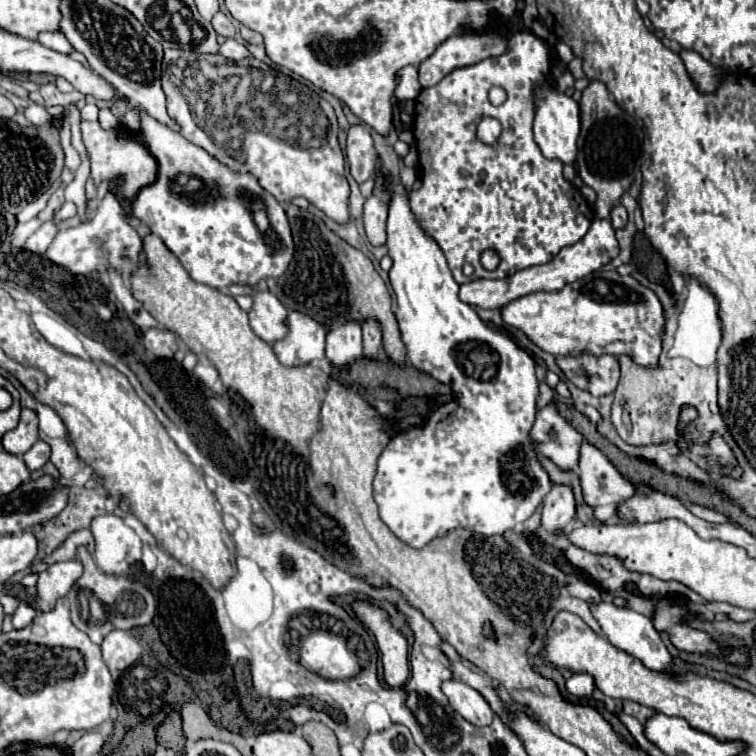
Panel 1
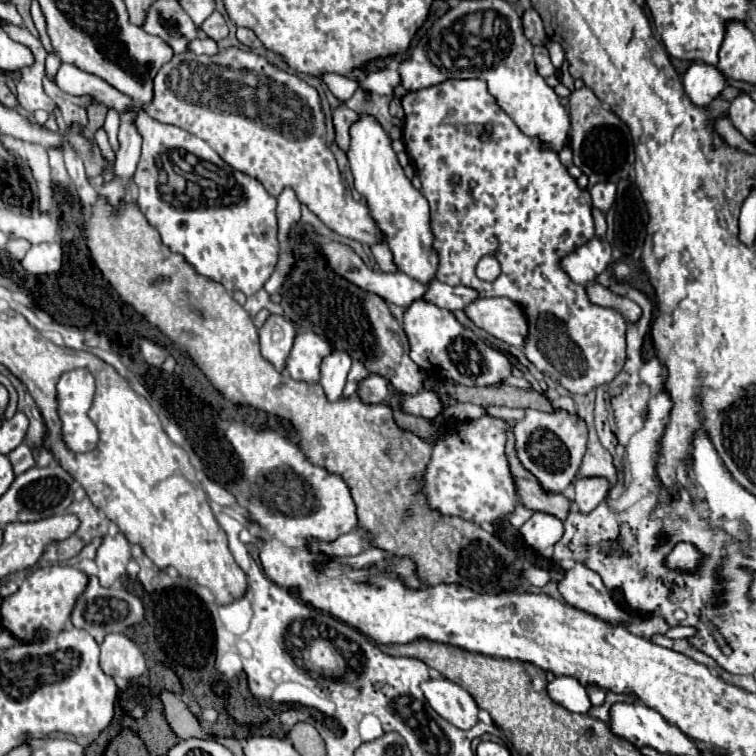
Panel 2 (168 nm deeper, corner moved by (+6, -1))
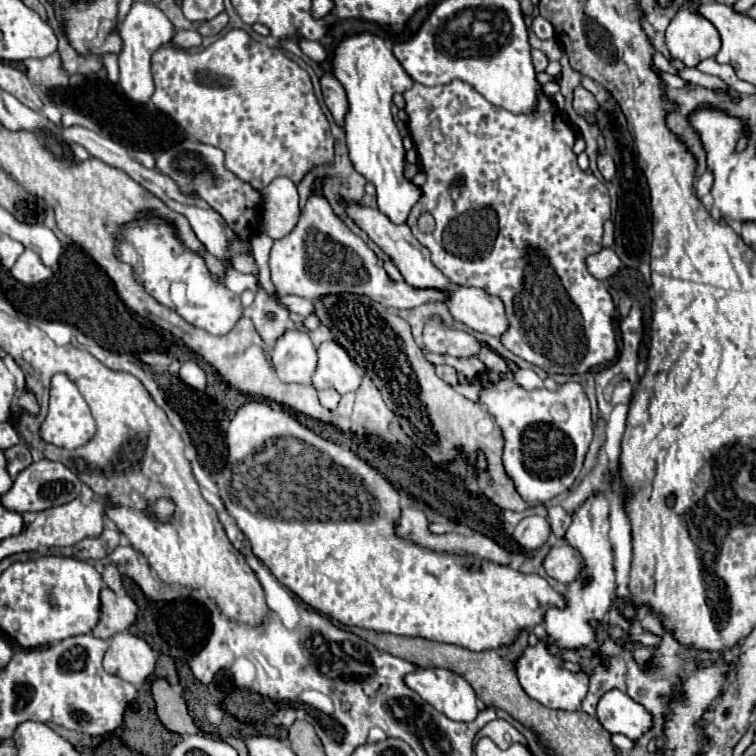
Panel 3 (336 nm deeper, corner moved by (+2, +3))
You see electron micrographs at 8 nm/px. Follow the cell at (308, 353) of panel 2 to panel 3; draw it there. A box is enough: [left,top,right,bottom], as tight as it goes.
[314,341,362,395]

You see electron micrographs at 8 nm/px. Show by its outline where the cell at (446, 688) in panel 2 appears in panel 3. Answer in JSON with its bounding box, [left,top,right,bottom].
[404,669,480,721]

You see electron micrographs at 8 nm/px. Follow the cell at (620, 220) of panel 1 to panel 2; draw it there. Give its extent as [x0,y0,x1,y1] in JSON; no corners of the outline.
[590,183,616,213]

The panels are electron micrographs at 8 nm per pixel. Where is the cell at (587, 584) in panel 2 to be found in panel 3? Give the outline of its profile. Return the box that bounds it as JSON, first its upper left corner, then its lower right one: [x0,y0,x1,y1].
[542,541,582,583]

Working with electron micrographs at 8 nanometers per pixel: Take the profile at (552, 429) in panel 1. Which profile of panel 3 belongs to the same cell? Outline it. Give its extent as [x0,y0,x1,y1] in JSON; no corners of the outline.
[480,379,592,505]

